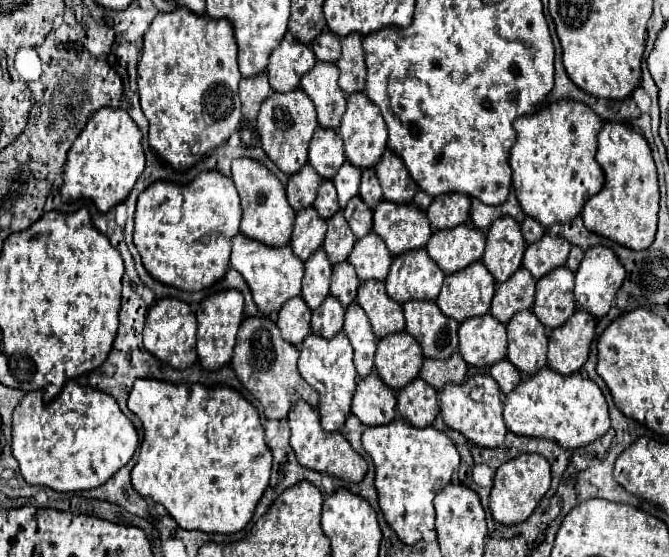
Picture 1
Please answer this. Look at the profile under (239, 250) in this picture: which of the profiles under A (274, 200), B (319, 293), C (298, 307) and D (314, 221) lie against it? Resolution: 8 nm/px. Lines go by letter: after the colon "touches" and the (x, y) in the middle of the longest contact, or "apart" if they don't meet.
A: touches (262, 242)
B: touches (302, 278)
C: touches (287, 300)
D: touches (295, 253)

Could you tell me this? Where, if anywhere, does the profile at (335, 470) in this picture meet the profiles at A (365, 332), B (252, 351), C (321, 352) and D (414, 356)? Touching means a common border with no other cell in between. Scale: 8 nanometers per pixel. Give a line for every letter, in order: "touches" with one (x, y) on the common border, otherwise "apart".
A: apart
B: touches (298, 400)
C: touches (322, 426)
D: apart

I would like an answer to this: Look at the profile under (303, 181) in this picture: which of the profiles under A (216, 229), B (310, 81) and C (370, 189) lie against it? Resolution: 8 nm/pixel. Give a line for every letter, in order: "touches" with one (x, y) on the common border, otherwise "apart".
A: apart
B: apart
C: apart

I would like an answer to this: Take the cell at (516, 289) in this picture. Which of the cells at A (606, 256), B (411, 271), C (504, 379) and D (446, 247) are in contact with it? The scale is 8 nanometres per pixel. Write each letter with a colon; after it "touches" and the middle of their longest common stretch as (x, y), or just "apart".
A: apart
B: apart
C: apart
D: apart

